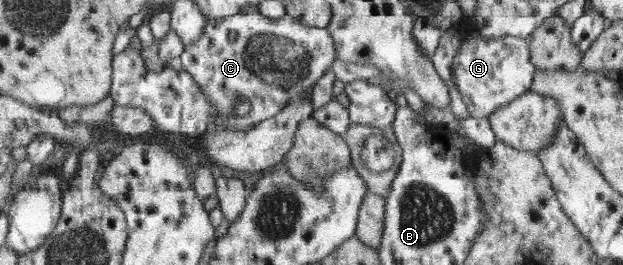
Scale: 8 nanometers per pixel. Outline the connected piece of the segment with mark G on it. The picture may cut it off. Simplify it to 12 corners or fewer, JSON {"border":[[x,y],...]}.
{"border":[[469,37],[453,80],[474,118],[532,90],[526,39]]}

